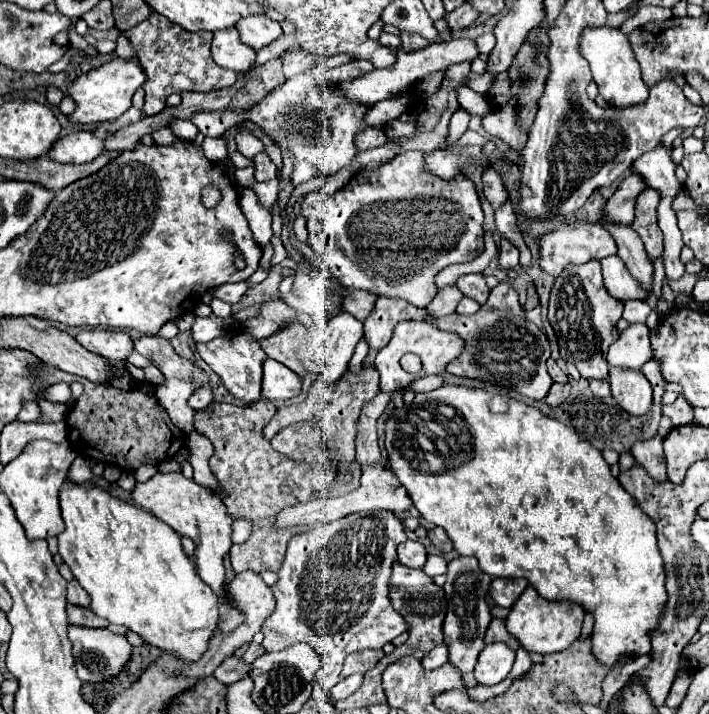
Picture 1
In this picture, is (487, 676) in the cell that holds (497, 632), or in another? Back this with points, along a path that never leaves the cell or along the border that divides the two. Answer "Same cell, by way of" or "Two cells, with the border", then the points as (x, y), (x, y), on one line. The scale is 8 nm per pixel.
Two cells, with the border (486, 645), (495, 642), (504, 642), (505, 644), (508, 644), (513, 650), (516, 651)

